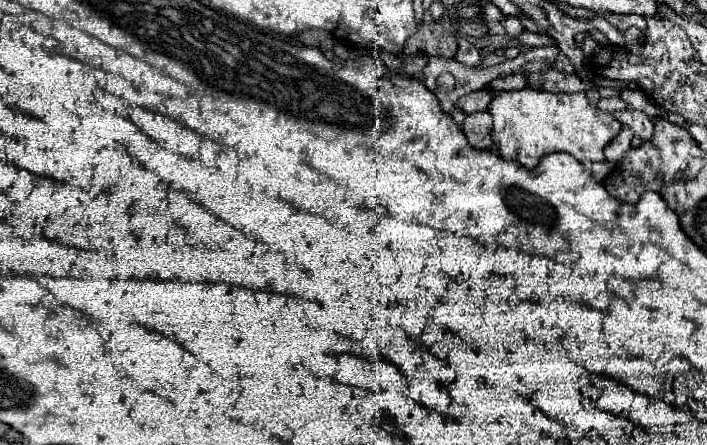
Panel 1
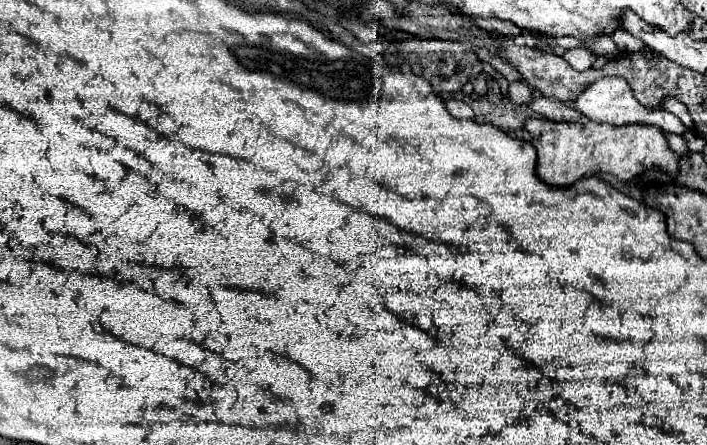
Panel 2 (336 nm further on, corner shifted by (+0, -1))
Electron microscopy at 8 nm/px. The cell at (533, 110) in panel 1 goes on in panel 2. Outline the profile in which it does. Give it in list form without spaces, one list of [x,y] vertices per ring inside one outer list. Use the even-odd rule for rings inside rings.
[[[526,120],[526,130],[534,138],[534,148],[538,150],[538,176],[548,186],[570,188],[582,176],[590,172],[608,172],[629,182],[640,176],[644,170],[658,168],[666,174],[678,174],[678,156],[670,150],[668,140],[658,126],[650,124],[630,124],[630,126],[610,126],[598,122],[552,122],[552,120]]]

